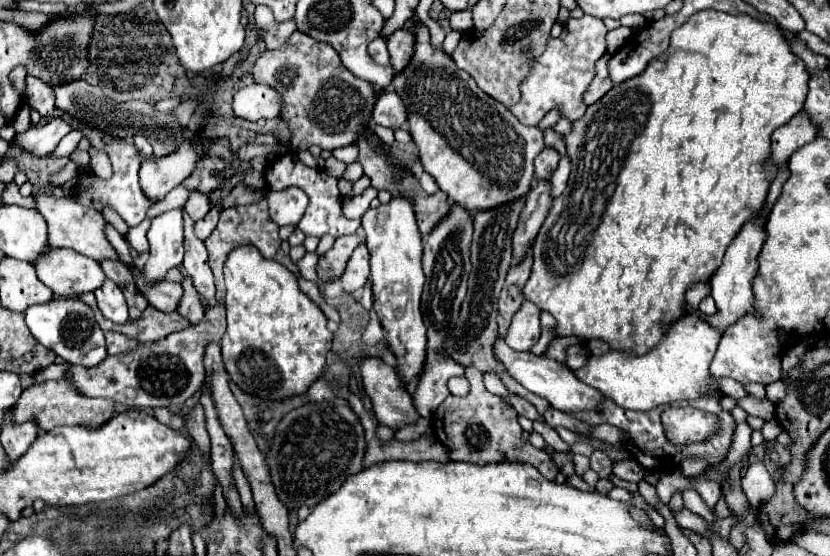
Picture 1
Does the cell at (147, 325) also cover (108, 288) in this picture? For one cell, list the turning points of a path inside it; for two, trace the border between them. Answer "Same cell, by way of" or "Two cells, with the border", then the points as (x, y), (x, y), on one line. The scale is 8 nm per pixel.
Two cells, with the border (94, 292), (96, 306), (105, 319), (116, 324), (125, 324), (128, 320)

